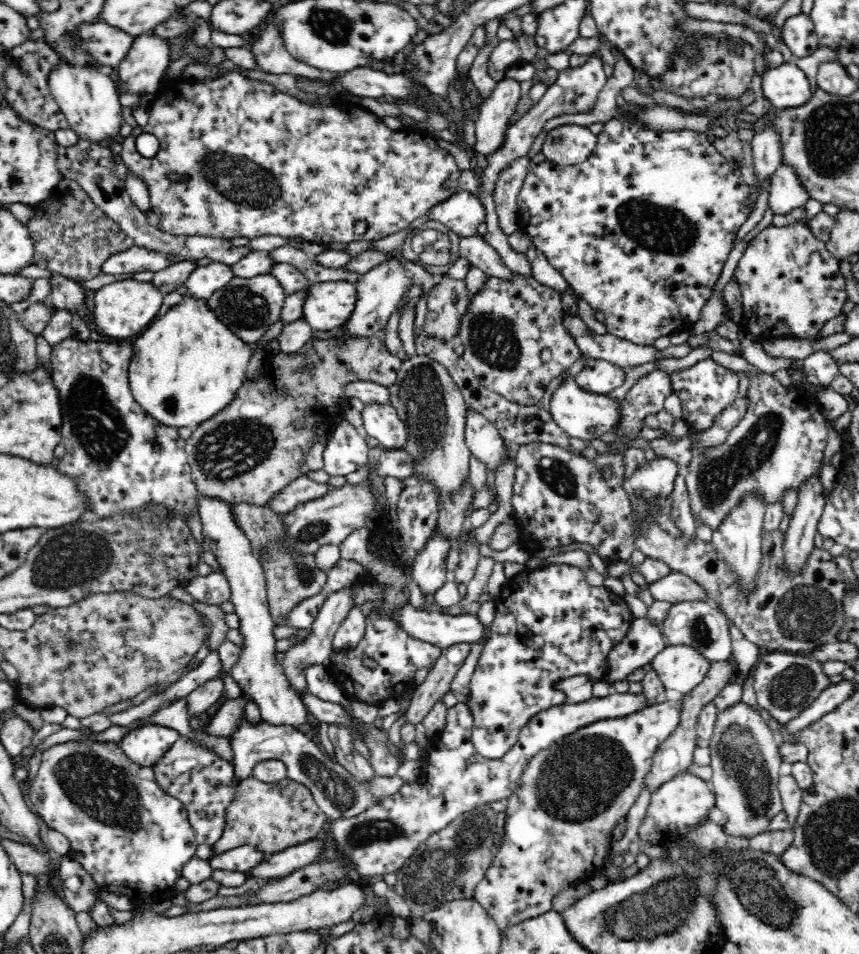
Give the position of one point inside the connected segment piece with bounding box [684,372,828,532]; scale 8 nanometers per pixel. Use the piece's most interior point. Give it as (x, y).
(779, 443)

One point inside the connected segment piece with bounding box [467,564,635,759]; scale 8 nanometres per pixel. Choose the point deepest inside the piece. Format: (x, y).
(551, 624)

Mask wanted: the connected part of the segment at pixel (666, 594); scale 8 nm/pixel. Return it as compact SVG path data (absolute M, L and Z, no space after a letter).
M672 571L670 574L655 580L647 585L654 601L664 600L672 605L682 602L707 602L704 589L692 580L689 576L681 572Z

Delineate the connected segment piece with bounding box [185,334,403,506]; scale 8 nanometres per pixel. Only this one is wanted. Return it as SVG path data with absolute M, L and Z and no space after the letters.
M379 334L368 338L350 338L346 342L336 342L335 338L312 338L296 354L280 351L273 356L267 355L264 372L258 378L244 381L230 405L198 425L185 440L185 451L198 494L220 498L233 504L266 505L289 482L305 476L300 463L308 458L310 448L316 438L319 438L314 433L314 428L327 426L327 432L330 432L344 420L345 406L339 405L348 400L345 387L349 382L374 381L390 388L395 384L402 364L402 361L388 352L384 339Z

